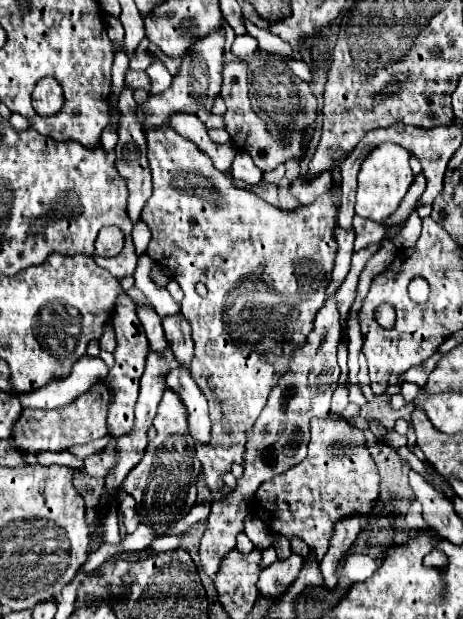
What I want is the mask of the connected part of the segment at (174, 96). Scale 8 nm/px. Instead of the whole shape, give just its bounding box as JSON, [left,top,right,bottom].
[136,29,224,127]

